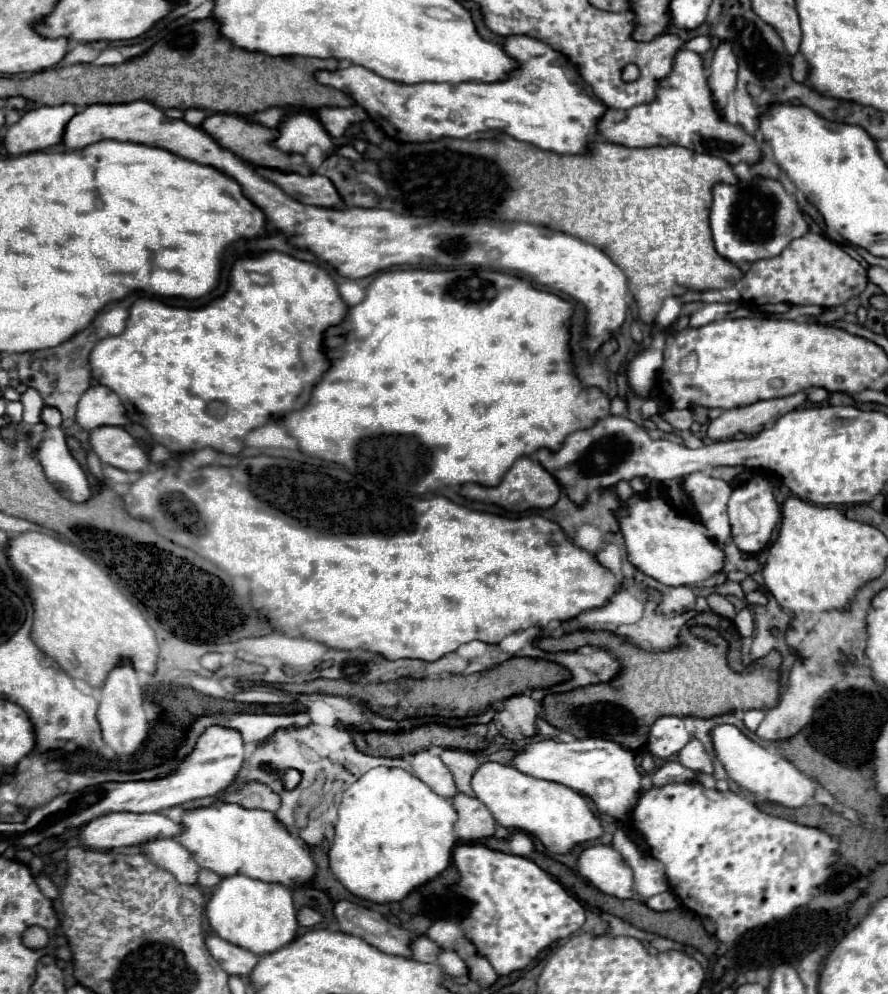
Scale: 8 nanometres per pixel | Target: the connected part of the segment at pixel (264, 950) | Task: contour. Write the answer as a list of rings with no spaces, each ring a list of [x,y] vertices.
[[[243,874],[221,880],[207,902],[207,918],[217,936],[257,956],[274,953],[281,946],[290,944],[297,934],[297,910],[291,890],[281,884],[253,880]]]

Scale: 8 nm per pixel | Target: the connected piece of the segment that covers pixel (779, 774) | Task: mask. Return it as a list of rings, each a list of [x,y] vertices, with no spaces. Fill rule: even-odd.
[[[729,724],[715,726],[711,736],[713,736],[715,752],[721,760],[721,764],[725,766],[729,778],[733,782],[737,782],[743,790],[747,790],[755,796],[761,796],[769,802],[783,804],[787,808],[805,806],[815,796],[817,782],[813,778],[805,776],[795,764],[791,764],[787,758],[783,758],[777,750],[759,746],[757,742],[749,740],[743,732],[739,732],[735,726],[729,726]]]

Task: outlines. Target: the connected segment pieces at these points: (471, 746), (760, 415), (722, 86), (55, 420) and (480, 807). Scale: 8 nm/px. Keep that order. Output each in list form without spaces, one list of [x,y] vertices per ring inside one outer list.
[[[425,724],[419,726],[415,730],[409,732],[355,732],[355,744],[361,752],[369,754],[369,756],[387,756],[387,758],[403,758],[407,754],[417,754],[421,750],[429,750],[433,746],[439,748],[453,748],[453,750],[463,750],[463,752],[477,752],[477,750],[485,750],[489,746],[487,738],[487,726],[479,724],[479,726],[467,726],[467,728],[449,728],[443,724]]]
[[[797,392],[797,394],[785,396],[785,398],[759,400],[749,406],[725,410],[719,418],[709,422],[707,436],[713,442],[719,442],[719,440],[733,438],[737,432],[757,434],[763,428],[767,428],[769,424],[777,422],[777,418],[781,418],[781,414],[787,414],[787,412],[799,408],[805,400],[807,400],[807,394]]]
[[[719,42],[713,64],[709,68],[709,86],[713,90],[715,104],[721,114],[725,112],[729,92],[735,90],[735,80],[737,80],[737,58],[729,42]]]
[[[45,406],[41,420],[47,424],[47,438],[37,446],[37,460],[41,462],[49,482],[69,500],[85,502],[91,496],[89,482],[79,462],[69,454],[65,434],[61,432],[61,414]]]
[[[461,792],[451,802],[459,814],[459,820],[455,822],[455,834],[461,842],[477,842],[495,836],[495,818],[489,814],[483,802]]]

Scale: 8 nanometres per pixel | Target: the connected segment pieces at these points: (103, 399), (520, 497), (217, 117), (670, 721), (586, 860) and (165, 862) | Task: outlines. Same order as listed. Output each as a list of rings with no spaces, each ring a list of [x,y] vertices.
[[[91,386],[77,404],[77,420],[83,430],[91,432],[97,426],[125,426],[128,423],[121,400],[107,386]]]
[[[523,457],[511,466],[499,486],[485,488],[479,484],[463,484],[461,496],[467,500],[479,500],[485,504],[495,504],[495,506],[501,506],[501,508],[511,510],[511,512],[525,512],[525,510],[533,510],[533,508],[551,508],[559,500],[561,488],[555,484],[553,476],[547,470],[543,470],[541,464],[530,457]]]
[[[211,114],[203,120],[201,128],[225,150],[231,150],[233,154],[237,154],[239,158],[255,164],[255,166],[267,166],[267,168],[277,168],[283,172],[297,172],[297,174],[311,174],[309,164],[305,162],[303,154],[289,154],[289,152],[281,152],[273,146],[273,142],[279,138],[279,130],[277,128],[265,128],[263,124],[255,122],[255,120],[247,120],[243,116],[235,116],[235,114]]]
[[[661,716],[651,732],[649,732],[649,752],[657,758],[671,758],[673,754],[679,754],[681,748],[689,742],[689,734],[685,730],[685,724],[677,716]]]
[[[599,844],[583,850],[579,856],[577,872],[609,896],[615,896],[621,900],[635,896],[633,870],[629,870],[621,854],[617,854],[611,846]]]
[[[153,840],[141,846],[143,854],[149,856],[149,860],[165,870],[169,870],[181,884],[197,884],[199,866],[195,858],[185,850],[177,840]]]

